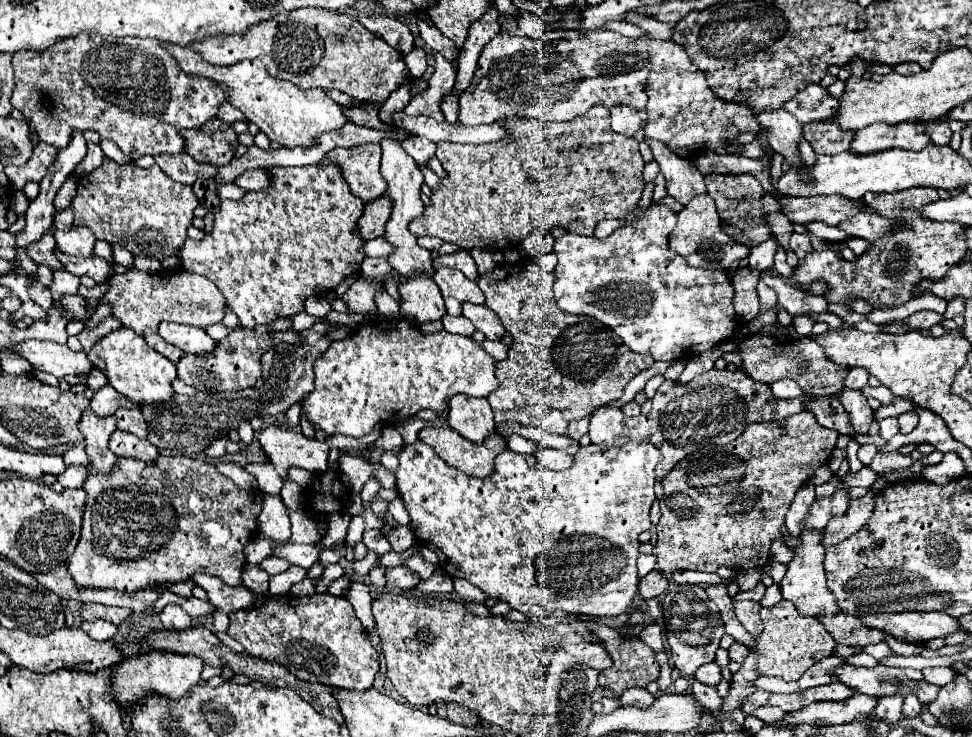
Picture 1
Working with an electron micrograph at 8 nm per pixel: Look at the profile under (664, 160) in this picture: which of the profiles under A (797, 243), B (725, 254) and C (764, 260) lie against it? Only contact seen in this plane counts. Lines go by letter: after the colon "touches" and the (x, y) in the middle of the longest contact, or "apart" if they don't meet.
A: apart
B: touches (695, 195)
C: apart

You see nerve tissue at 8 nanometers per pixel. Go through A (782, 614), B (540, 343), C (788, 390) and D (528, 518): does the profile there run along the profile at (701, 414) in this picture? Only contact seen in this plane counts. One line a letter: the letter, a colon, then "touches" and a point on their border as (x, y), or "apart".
A: apart
B: touches (599, 406)
C: touches (781, 398)
D: touches (631, 440)

